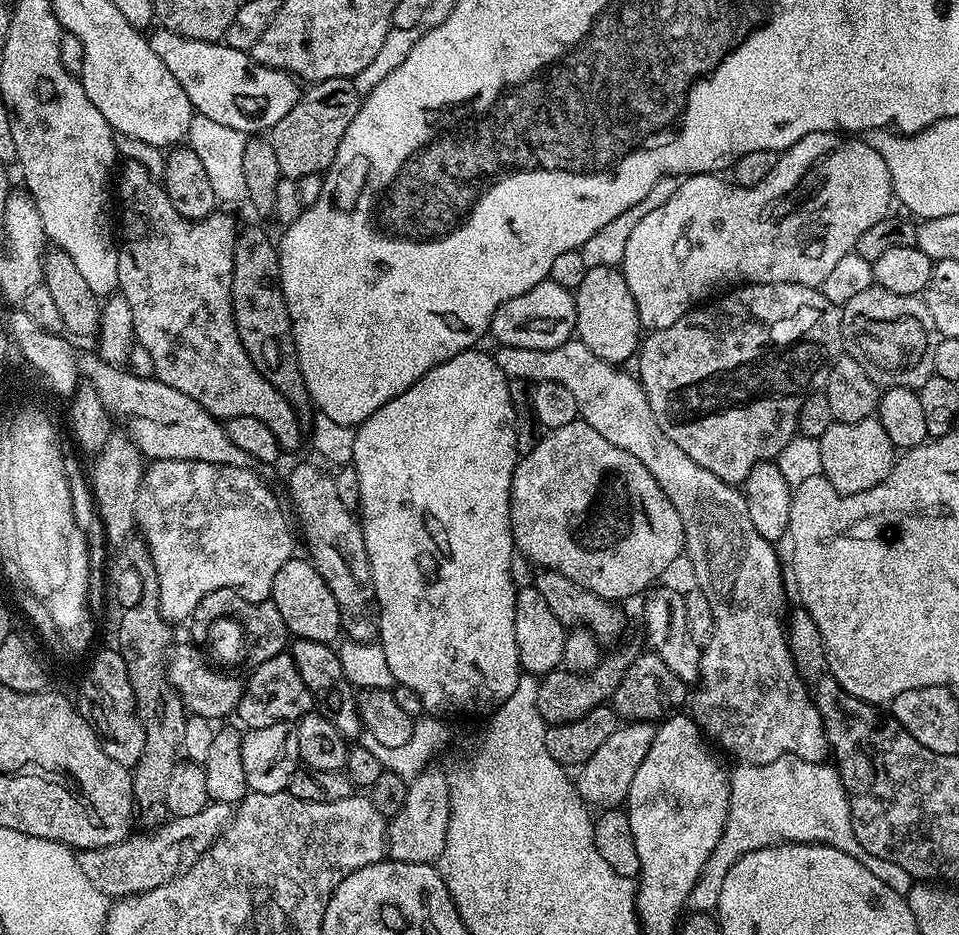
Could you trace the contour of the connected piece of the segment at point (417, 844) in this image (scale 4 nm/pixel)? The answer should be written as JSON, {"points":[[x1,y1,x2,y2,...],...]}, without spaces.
{"points":[[425,770,419,776,408,780,408,797,398,810,396,816,391,817,388,826,388,847,391,859,407,864,431,864,439,861,446,844,446,830,448,829,448,815,452,809,450,795,450,780,440,772]]}

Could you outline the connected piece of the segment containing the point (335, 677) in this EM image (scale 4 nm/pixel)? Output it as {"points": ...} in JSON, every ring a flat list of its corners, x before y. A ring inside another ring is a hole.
{"points":[[293,639,290,655,294,666,298,666,298,674,302,674,302,682,306,682,306,690,310,690,314,698,315,711,326,718,326,722,330,722,345,740,355,741,359,737,356,735,362,732,358,692,346,678,346,670,342,670,339,651,332,644]]}

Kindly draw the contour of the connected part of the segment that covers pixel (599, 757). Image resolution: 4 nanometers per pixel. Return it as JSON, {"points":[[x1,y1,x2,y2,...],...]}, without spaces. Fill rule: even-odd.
{"points":[[646,720,621,723,614,730,614,734,610,734,610,738,606,738,606,742,598,746,598,751,590,754,588,761,579,765,580,777,577,775,574,783,585,804,596,810,603,810,620,808,627,801,634,774,637,773,638,766,641,766,647,751,650,750,657,729,655,723]]}

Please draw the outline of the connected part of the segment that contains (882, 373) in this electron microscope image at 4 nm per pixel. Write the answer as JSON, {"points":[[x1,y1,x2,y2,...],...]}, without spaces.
{"points":[[875,286,862,290,842,306,840,329,844,352,881,389,919,389,926,378,934,375,934,350,938,333,934,318,920,296,890,294,890,290]]}

